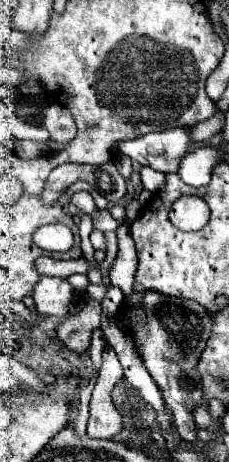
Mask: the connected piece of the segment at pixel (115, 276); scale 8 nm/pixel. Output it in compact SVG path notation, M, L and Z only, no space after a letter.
M120 225L116 229L116 237L118 237L118 253L116 259L112 261L112 265L102 271L108 279L110 285L122 289L124 297L134 295L134 277L136 277L136 269L138 269L138 257L136 257L136 247L130 235L130 227L128 225Z

